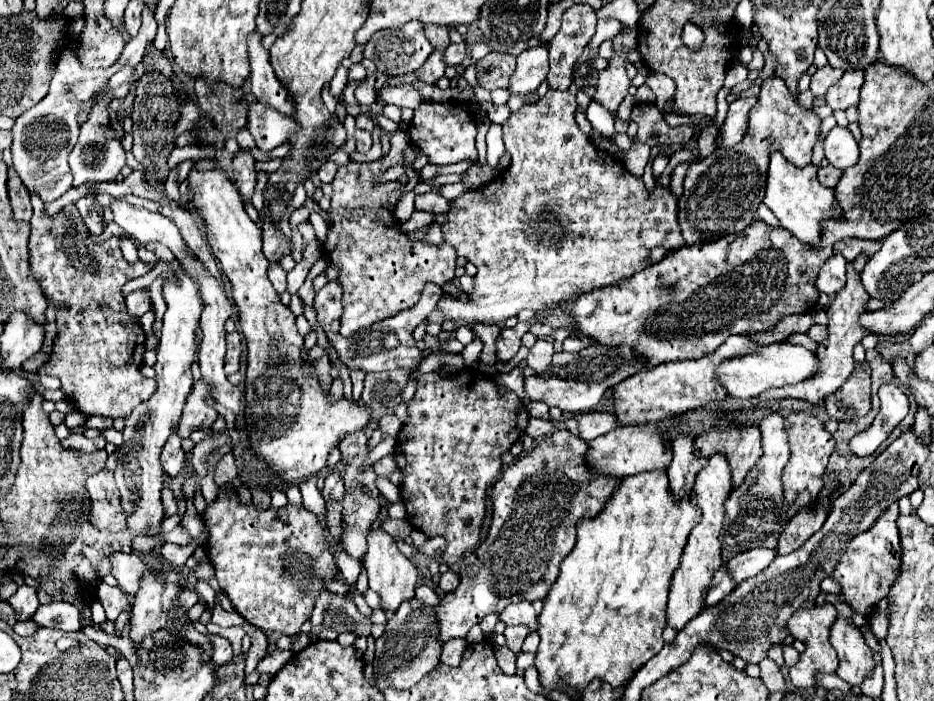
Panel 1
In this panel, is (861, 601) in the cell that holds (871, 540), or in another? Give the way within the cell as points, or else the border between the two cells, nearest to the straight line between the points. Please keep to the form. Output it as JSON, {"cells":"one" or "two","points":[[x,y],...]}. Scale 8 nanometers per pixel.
{"cells":"one","points":[[863,570]]}

